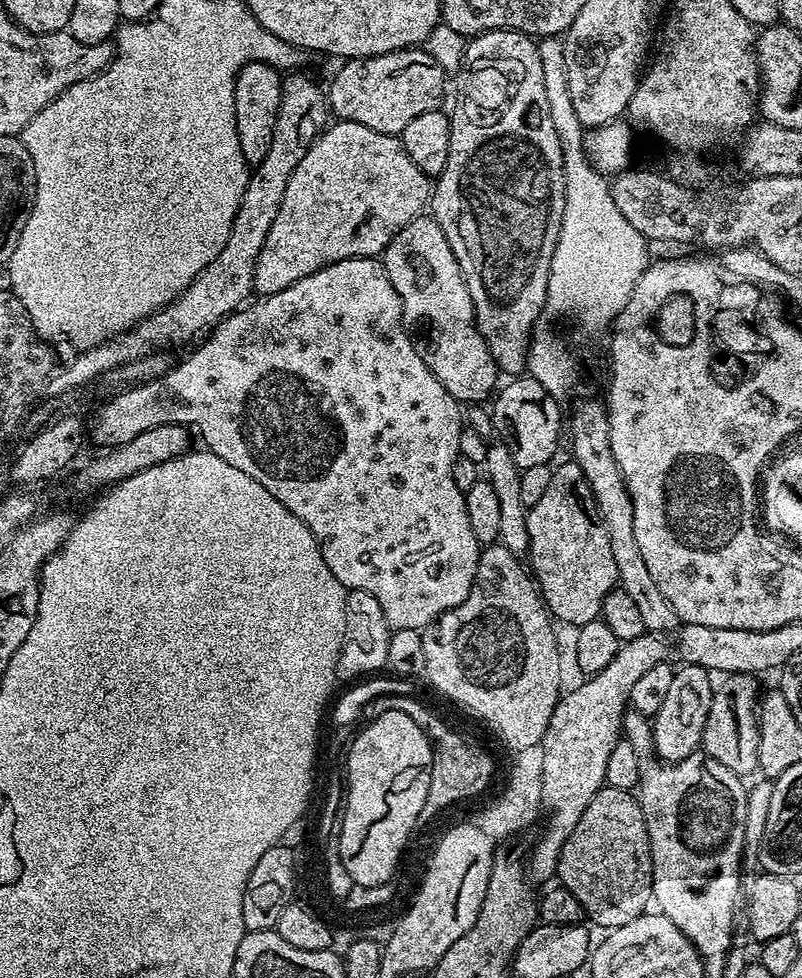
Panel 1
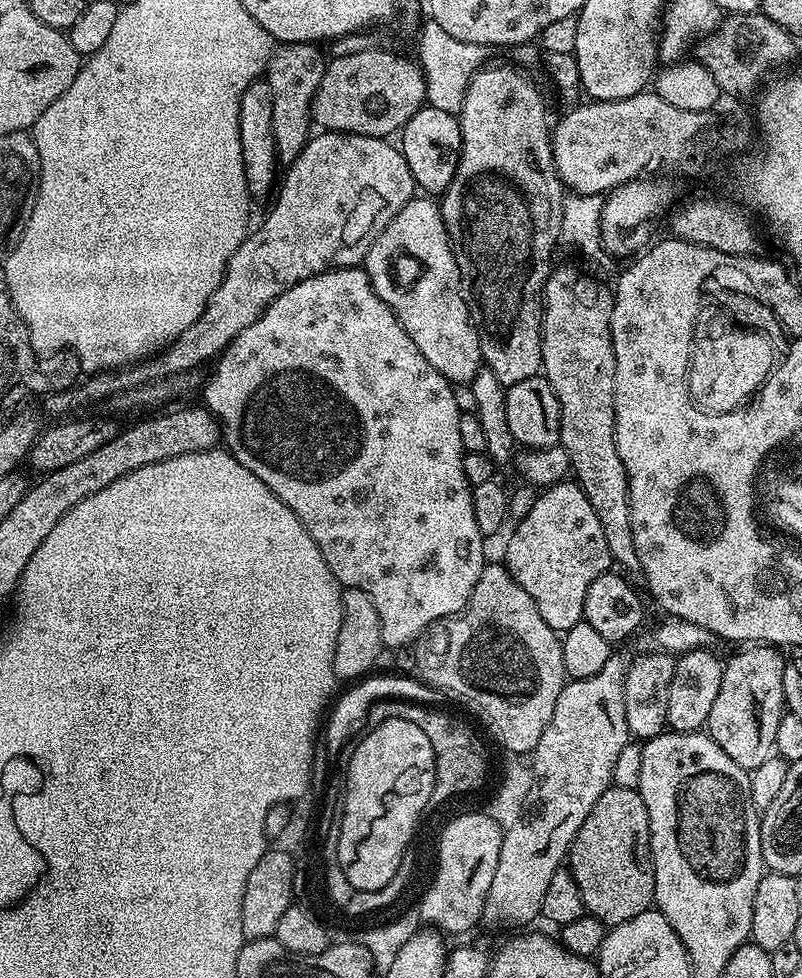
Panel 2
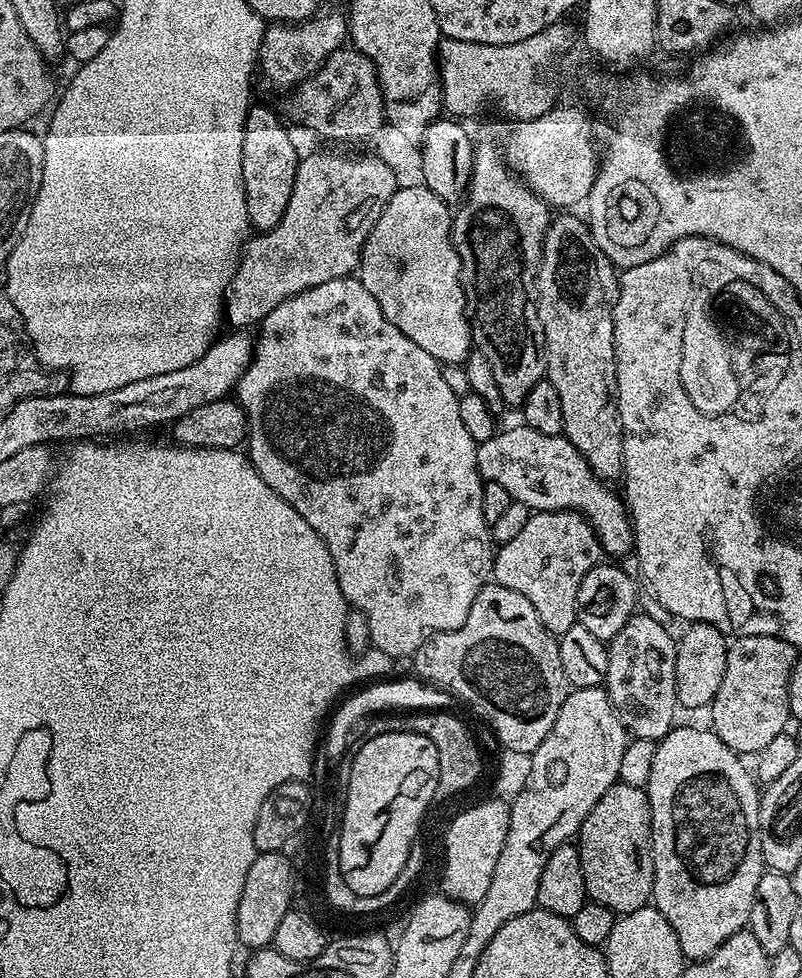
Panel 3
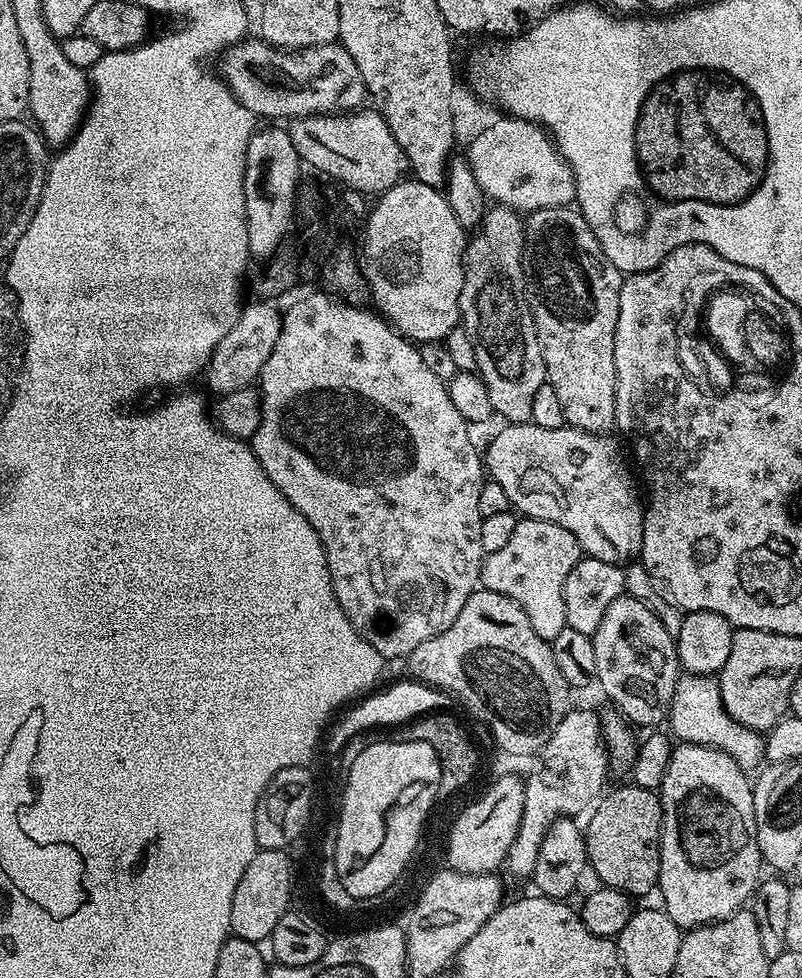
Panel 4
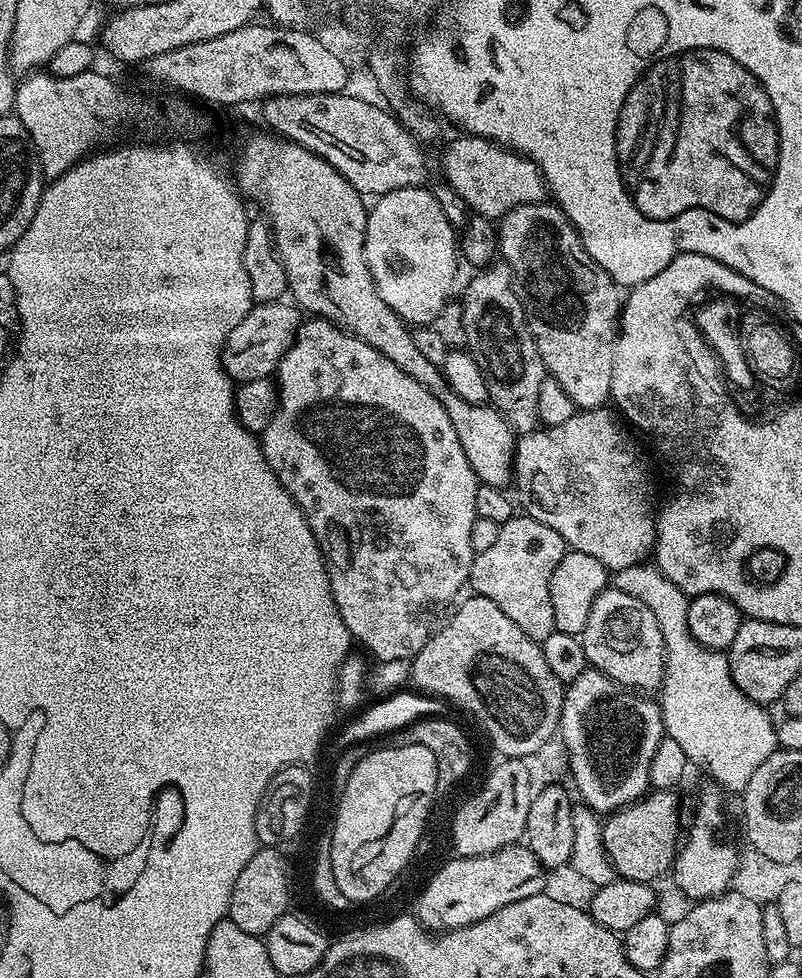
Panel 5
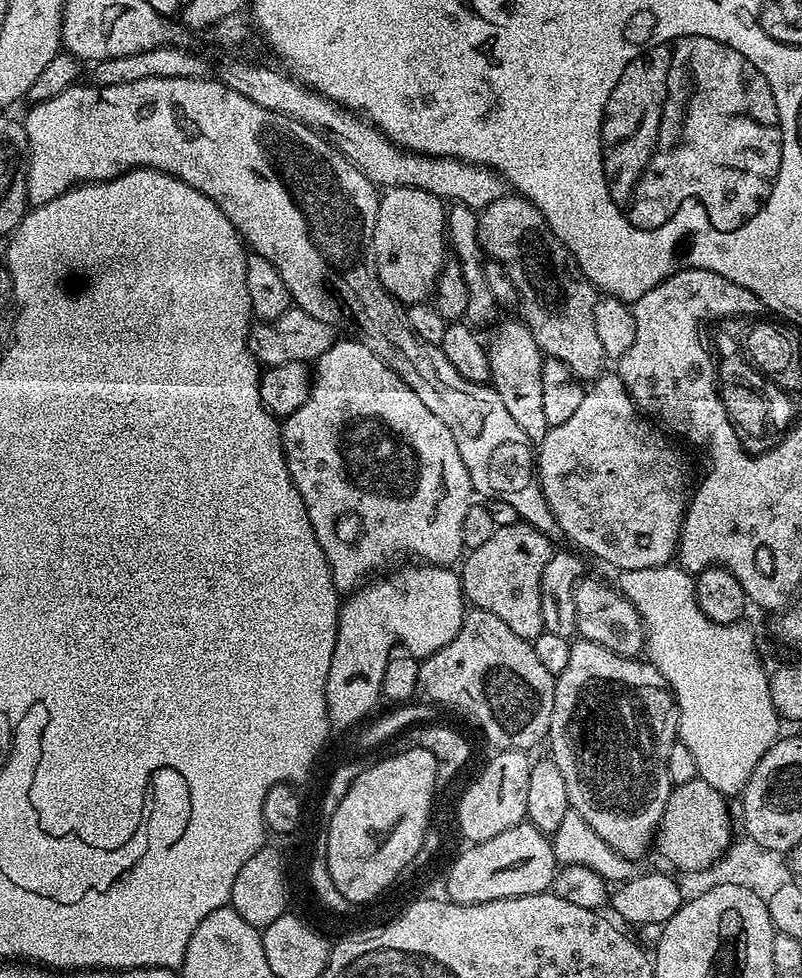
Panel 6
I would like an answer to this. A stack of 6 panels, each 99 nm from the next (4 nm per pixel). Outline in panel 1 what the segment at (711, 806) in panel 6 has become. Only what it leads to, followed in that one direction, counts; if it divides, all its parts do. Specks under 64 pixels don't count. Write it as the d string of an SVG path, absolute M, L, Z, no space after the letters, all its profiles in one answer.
M605 786L598 790L598 794L594 794L594 798L590 798L590 806L582 810L578 826L570 830L570 838L566 838L562 846L555 879L559 887L574 894L574 898L578 898L585 917L589 921L592 919L598 927L604 928L603 930L626 926L626 922L634 922L634 918L643 916L649 911L653 903L652 851L642 806L632 792Z

